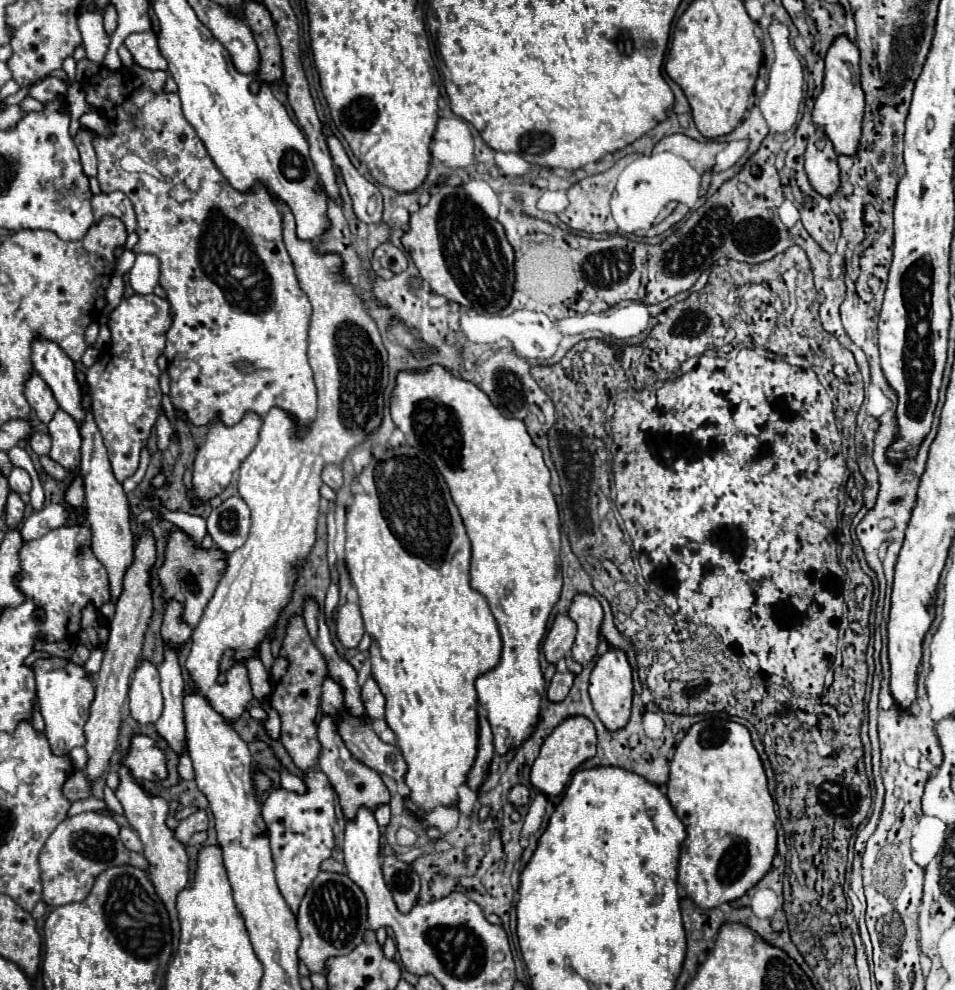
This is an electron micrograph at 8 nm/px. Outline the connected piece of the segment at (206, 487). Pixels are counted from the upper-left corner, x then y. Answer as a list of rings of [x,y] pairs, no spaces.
[[[252,411],[244,413],[242,421],[232,425],[232,427],[224,425],[220,419],[212,421],[212,425],[208,429],[208,435],[206,435],[206,441],[198,447],[198,453],[196,453],[196,459],[194,459],[194,469],[192,469],[194,471],[194,477],[192,477],[194,489],[192,489],[192,493],[196,495],[194,503],[208,501],[208,499],[222,493],[222,489],[232,481],[234,469],[238,469],[242,465],[242,461],[256,447],[260,427],[262,427],[262,417],[252,413]]]

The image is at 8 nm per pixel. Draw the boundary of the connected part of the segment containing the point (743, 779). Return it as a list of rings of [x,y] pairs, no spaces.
[[[708,717],[694,723],[670,761],[668,801],[686,827],[678,883],[702,909],[740,899],[772,867],[777,853],[776,813],[762,761],[744,725]]]

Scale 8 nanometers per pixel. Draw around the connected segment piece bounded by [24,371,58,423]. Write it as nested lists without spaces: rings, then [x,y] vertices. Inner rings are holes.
[[[32,371],[30,379],[24,383],[24,395],[26,395],[30,407],[36,411],[38,419],[48,423],[52,419],[54,411],[58,409],[58,403],[54,399],[50,387],[44,383],[44,379],[36,371]]]

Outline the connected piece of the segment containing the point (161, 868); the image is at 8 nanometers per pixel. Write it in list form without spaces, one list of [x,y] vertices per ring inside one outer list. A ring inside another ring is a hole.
[[[120,765],[118,777],[120,777],[120,785],[116,789],[116,797],[124,807],[126,819],[130,821],[130,825],[136,829],[136,833],[140,835],[140,839],[144,843],[144,855],[150,861],[150,869],[148,869],[150,879],[152,879],[152,883],[156,887],[156,893],[164,901],[170,919],[172,919],[172,935],[178,937],[180,923],[178,923],[178,915],[176,915],[176,895],[184,887],[188,887],[188,857],[186,857],[184,845],[174,837],[174,831],[166,827],[168,801],[158,797],[158,795],[150,795],[138,783],[138,779],[134,779],[134,775],[128,771],[128,767],[124,767],[124,765]]]

